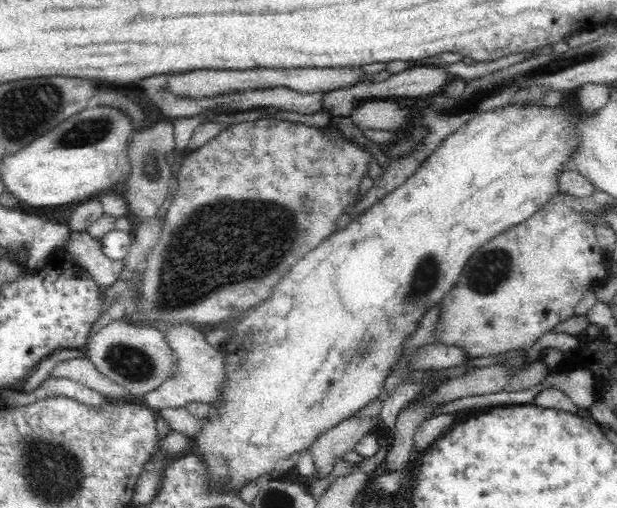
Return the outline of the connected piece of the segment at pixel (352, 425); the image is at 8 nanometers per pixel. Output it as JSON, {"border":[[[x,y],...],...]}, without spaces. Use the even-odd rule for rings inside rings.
{"border":[[[380,415],[374,420],[349,417],[320,434],[309,449],[318,478],[329,475],[346,453],[357,450],[364,435],[373,433],[380,421]]]}

